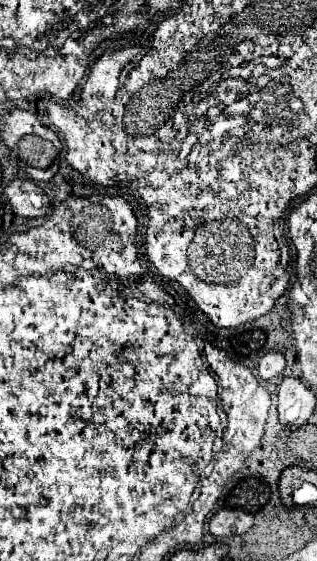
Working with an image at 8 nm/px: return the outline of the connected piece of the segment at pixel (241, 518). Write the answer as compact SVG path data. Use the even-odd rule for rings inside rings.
M221 508L211 520L209 530L217 538L227 538L232 535L242 535L253 526L253 516L247 510Z

